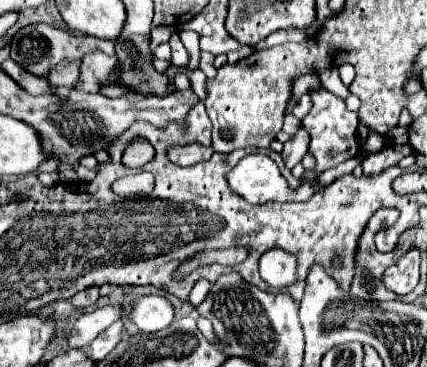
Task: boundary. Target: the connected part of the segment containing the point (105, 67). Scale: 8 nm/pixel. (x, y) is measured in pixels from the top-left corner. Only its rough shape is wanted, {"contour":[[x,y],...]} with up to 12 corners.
{"contour":[[102,50],[82,58],[77,90],[98,92],[96,80],[110,80],[116,58]]}

